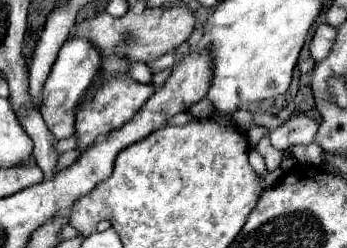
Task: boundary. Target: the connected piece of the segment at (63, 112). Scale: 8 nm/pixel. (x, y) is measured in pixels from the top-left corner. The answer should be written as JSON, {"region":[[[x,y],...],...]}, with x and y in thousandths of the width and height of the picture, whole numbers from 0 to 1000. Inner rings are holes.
{"region":[[[202,153],[173,194],[167,234],[150,266],[150,290],[144,290],[144,306],[127,339],[121,435],[115,435],[115,460],[121,460],[127,492],[138,500],[144,532],[161,548],[161,565],[190,565],[190,556],[213,548],[213,419],[231,403],[231,387],[259,347],[265,315],[282,298],[282,258],[288,250],[294,250],[288,210],[254,153]]]}

